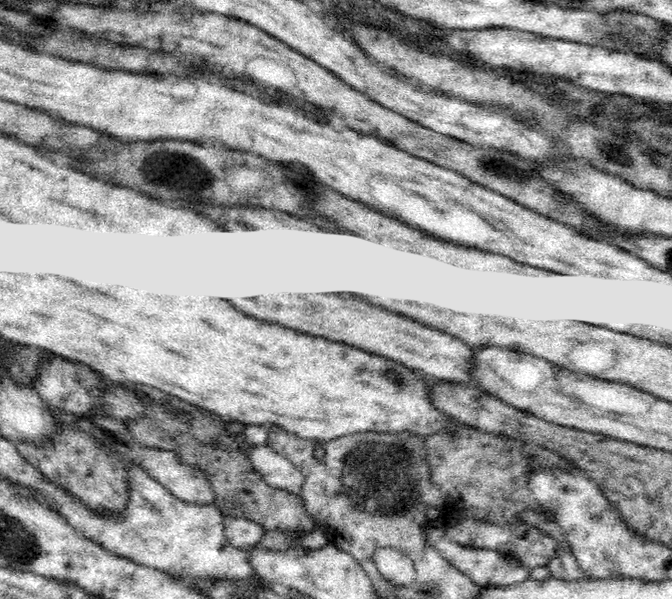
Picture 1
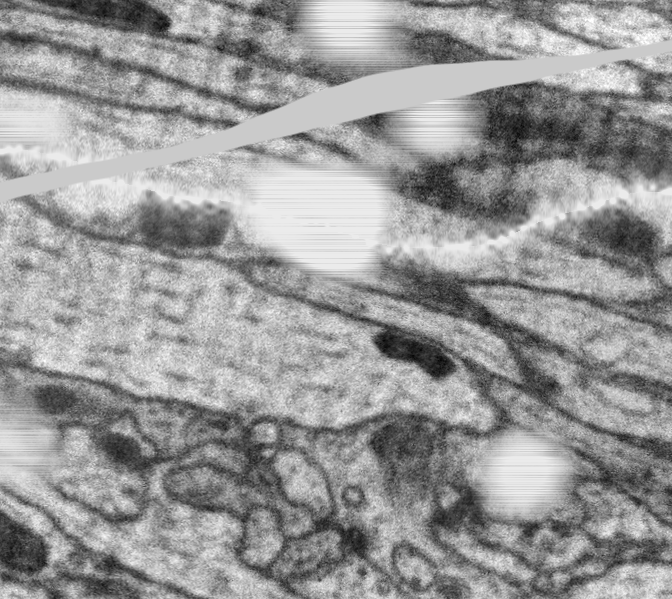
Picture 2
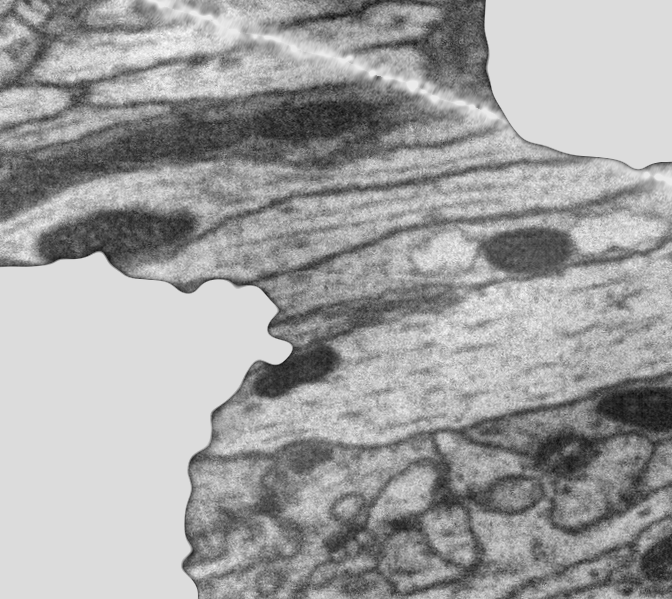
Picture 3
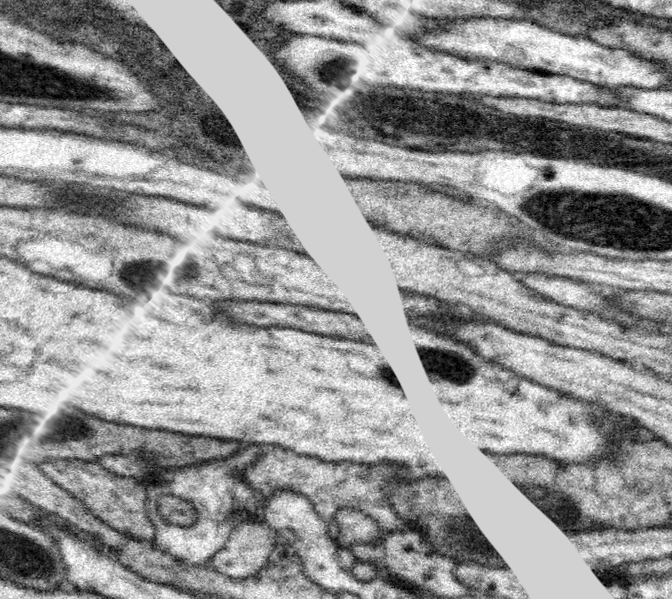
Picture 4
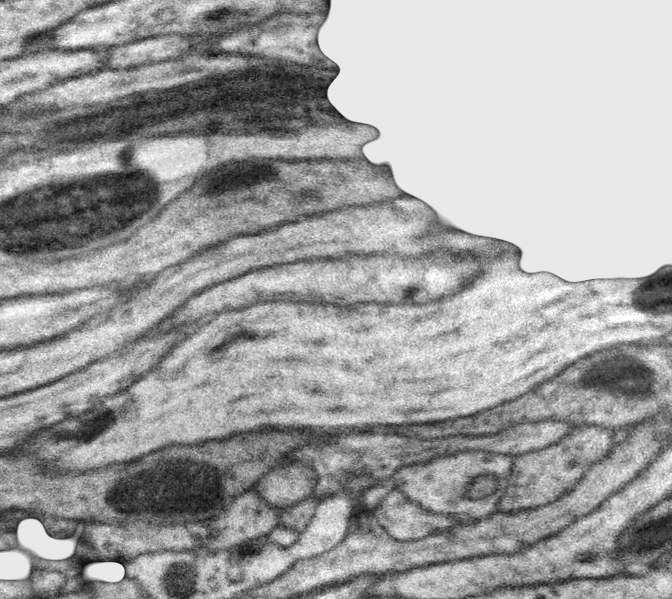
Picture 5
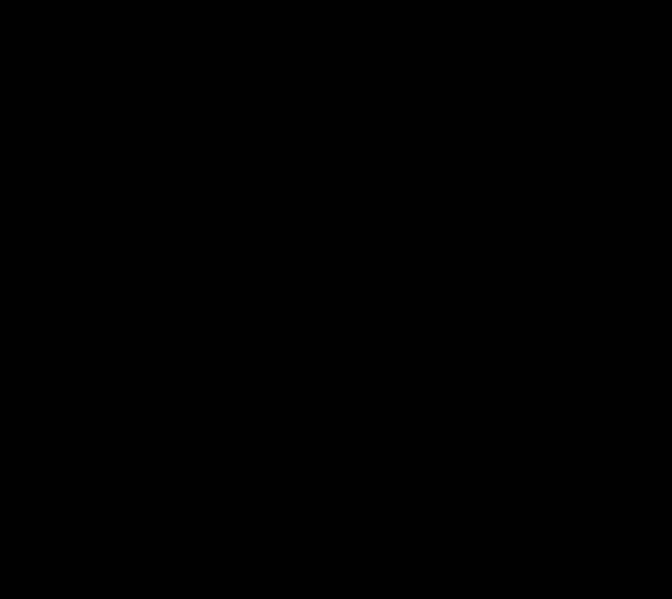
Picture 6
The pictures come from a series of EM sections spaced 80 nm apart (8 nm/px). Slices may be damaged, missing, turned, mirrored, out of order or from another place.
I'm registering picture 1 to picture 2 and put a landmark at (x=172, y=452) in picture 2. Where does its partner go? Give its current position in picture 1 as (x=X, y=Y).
(x=155, y=440)

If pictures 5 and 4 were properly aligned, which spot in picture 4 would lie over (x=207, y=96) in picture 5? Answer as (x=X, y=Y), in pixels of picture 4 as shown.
(x=475, y=124)

